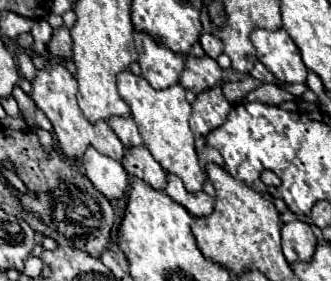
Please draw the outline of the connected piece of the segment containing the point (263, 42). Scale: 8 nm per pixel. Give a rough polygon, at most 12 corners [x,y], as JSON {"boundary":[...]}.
{"boundary":[[284,28],[254,30],[258,60],[284,84],[304,84],[308,68]]}

